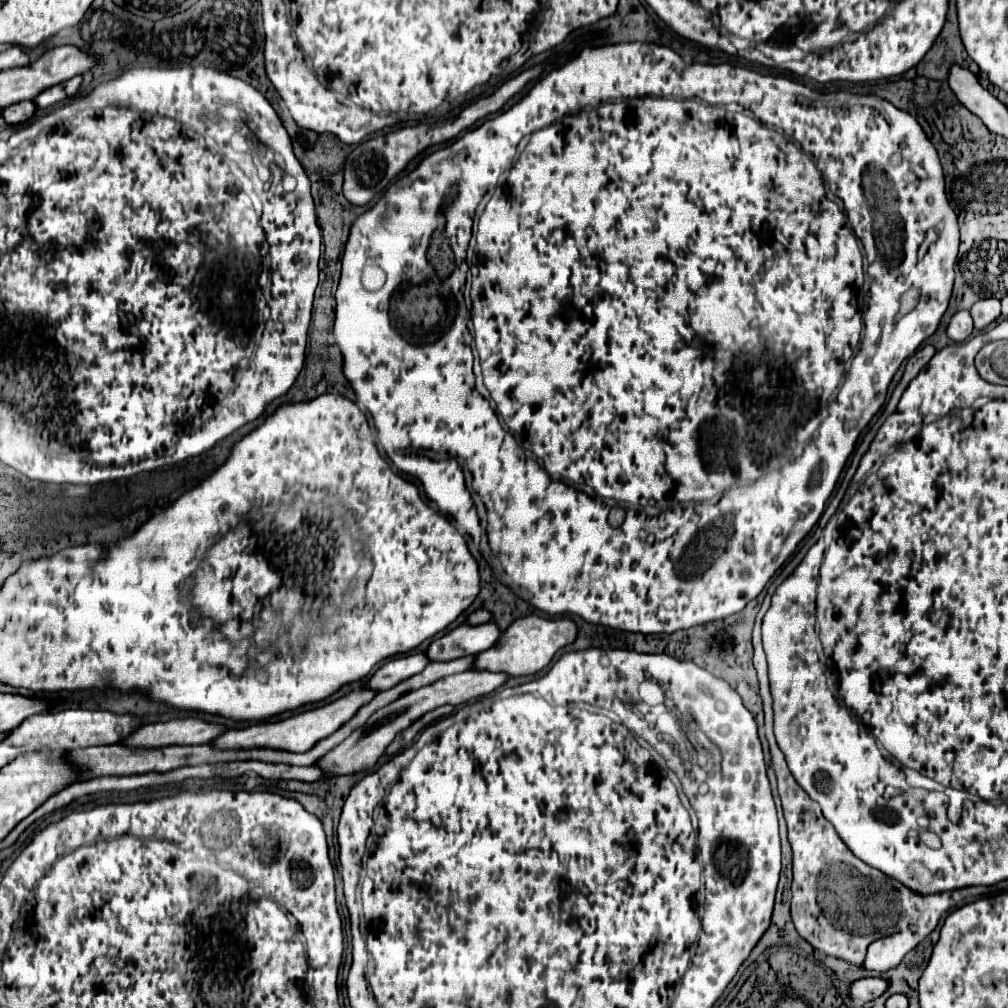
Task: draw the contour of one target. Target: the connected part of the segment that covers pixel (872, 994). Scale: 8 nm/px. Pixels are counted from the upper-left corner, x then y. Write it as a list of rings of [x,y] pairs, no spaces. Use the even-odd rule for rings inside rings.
[[[883,976],[875,978],[861,978],[849,986],[849,994],[857,1002],[871,1002],[879,998],[889,988],[889,980]]]

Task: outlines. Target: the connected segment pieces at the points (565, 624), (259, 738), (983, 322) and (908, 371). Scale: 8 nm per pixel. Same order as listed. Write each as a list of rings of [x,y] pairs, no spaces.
[[[525,616],[515,620],[497,640],[497,644],[493,648],[489,648],[487,652],[481,652],[475,660],[475,670],[483,668],[489,672],[505,672],[509,676],[529,676],[529,674],[537,674],[543,668],[549,666],[549,662],[553,660],[553,656],[567,644],[575,642],[577,638],[577,626],[571,618],[557,618],[557,620],[549,620],[543,616]]]
[[[355,688],[351,690],[347,696],[337,698],[335,702],[329,702],[321,708],[315,710],[307,710],[303,714],[295,714],[287,720],[279,720],[279,722],[261,722],[261,724],[253,724],[241,730],[227,730],[225,734],[217,736],[213,742],[217,748],[223,750],[251,750],[251,748],[271,748],[271,750],[287,750],[287,752],[307,752],[311,750],[319,740],[331,736],[333,732],[337,732],[337,728],[341,728],[341,724],[345,724],[347,720],[351,720],[351,716],[355,714],[355,710],[359,710],[363,704],[371,702],[375,698],[375,690],[369,688]]]
[[[985,298],[979,300],[977,304],[973,304],[971,308],[971,316],[975,322],[977,330],[983,330],[987,326],[991,326],[999,316],[1001,316],[1001,304],[997,298]]]
[[[927,344],[927,346],[923,346],[923,348],[919,348],[909,360],[907,360],[907,366],[905,366],[905,372],[903,372],[903,378],[901,378],[901,382],[895,386],[895,390],[893,390],[893,394],[891,394],[891,398],[889,398],[889,402],[885,404],[885,414],[889,414],[889,412],[893,412],[895,410],[895,406],[897,406],[897,402],[899,402],[899,398],[901,398],[901,394],[903,394],[903,390],[909,386],[909,382],[927,366],[927,362],[933,358],[933,354],[935,354],[935,348],[931,346],[931,344]]]

